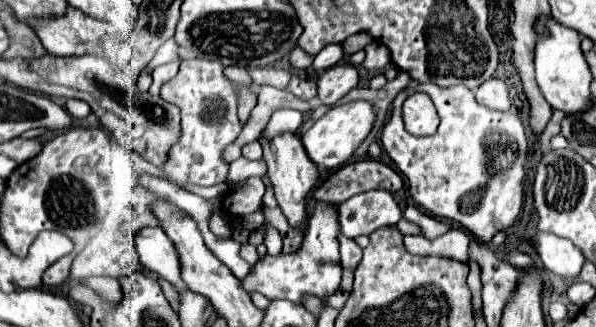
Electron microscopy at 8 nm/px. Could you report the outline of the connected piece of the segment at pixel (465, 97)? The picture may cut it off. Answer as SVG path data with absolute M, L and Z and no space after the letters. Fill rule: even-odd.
M417 84L405 88L403 92L399 92L399 96L393 102L393 114L387 126L383 128L381 146L397 164L401 174L407 178L409 194L423 210L427 210L437 218L447 218L461 224L481 244L489 244L497 232L513 226L513 222L523 212L523 202L525 202L523 178L525 178L525 160L527 160L525 126L521 118L513 112L499 112L479 104L469 88L463 86L441 88L437 84ZM415 92L425 92L433 98L437 114L441 118L441 124L433 136L417 138L405 130L401 104L407 100L407 96Z

